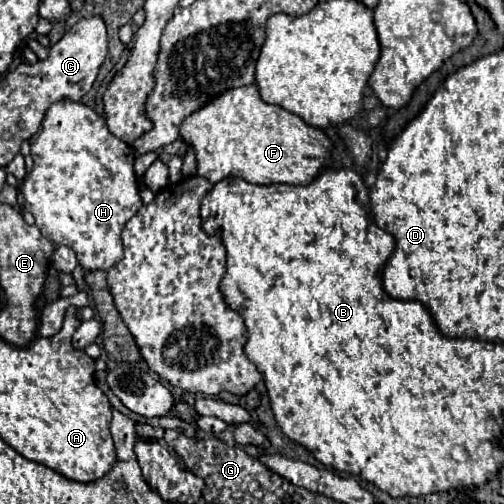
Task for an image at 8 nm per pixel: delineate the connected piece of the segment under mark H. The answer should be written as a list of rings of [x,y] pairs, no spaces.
[[[63,99],[49,107],[41,131],[31,143],[31,157],[33,169],[27,173],[21,185],[21,193],[25,199],[25,209],[35,217],[35,225],[45,239],[51,239],[51,243],[71,247],[77,253],[79,265],[83,269],[107,271],[123,257],[121,231],[143,205],[137,189],[133,147],[111,135],[105,119],[91,107],[79,101]]]

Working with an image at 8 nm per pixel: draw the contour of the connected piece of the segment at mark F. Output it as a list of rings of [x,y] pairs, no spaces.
[[[255,83],[213,97],[199,111],[187,115],[179,131],[181,141],[195,153],[197,175],[211,183],[225,177],[241,177],[259,185],[307,185],[317,177],[331,149],[331,141],[321,129],[307,125],[279,105],[265,103]]]

